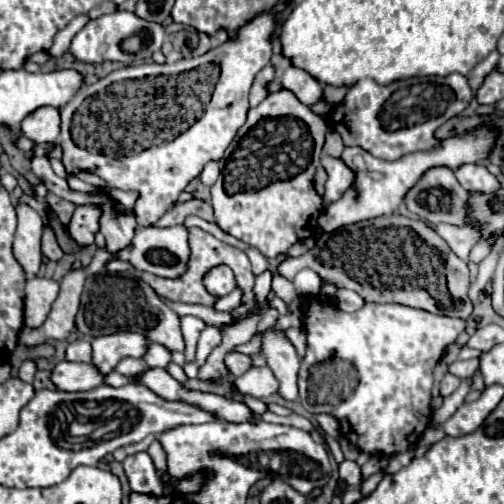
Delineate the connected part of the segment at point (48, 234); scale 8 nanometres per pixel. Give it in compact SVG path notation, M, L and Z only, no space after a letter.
M44 226L44 234L42 234L42 254L48 260L54 260L54 262L64 256L64 252L60 250L60 246L58 246L58 242L54 238L54 232L48 226Z

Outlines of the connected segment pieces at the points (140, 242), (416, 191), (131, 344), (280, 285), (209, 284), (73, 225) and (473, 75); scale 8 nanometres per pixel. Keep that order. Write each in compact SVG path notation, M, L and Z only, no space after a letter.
M172 226L172 228L136 228L134 240L128 248L118 250L118 252L108 252L106 248L100 248L94 258L92 264L88 266L88 276L96 274L100 270L100 266L104 266L108 260L124 260L130 262L136 270L142 272L150 272L156 276L164 276L164 278L172 278L172 276L180 276L180 272L184 272L184 264L188 262L188 234L184 226Z
M436 166L436 168L426 170L422 178L404 196L404 204L408 212L416 214L420 220L428 224L440 224L440 222L464 224L466 222L466 200L468 200L468 192L458 184L454 172L446 166Z
M116 332L110 336L98 336L92 340L92 364L102 374L110 374L114 366L126 356L144 358L148 344L148 338L136 332Z
M274 272L274 280L272 280L272 290L276 292L276 296L280 296L286 304L290 304L294 298L298 298L298 292L294 288L294 284L290 280L284 280L282 276L278 276Z
M218 264L204 274L202 284L212 296L226 296L236 288L236 276L230 266Z
M76 206L74 216L68 224L68 234L80 248L94 244L94 234L98 232L98 218L100 210L96 206Z
M494 50L492 54L488 54L488 58L484 58L480 64L476 64L476 66L472 68L472 72L466 76L466 78L468 78L468 84L470 84L470 88L472 88L474 92L482 86L482 82L486 80L486 76L496 68L498 58L500 58L500 54Z

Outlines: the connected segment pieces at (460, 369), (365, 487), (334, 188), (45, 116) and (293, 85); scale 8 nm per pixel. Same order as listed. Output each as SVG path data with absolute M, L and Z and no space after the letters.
M472 358L472 360L466 360L466 362L456 360L456 362L450 364L448 370L450 370L454 376L458 376L458 378L472 378L474 372L478 370L478 358Z
M381 470L380 472L373 474L369 478L367 478L362 486L361 486L361 493L363 497L368 496L370 493L372 493L376 487L378 486L379 482L382 480L384 477L385 472L384 470Z
M324 154L320 162L322 162L322 168L324 168L326 174L328 174L326 192L324 192L324 202L326 202L326 204L332 204L332 202L340 200L340 196L354 186L356 174L354 174L354 170L350 170L350 168L344 164L342 158L334 158L334 156Z
M38 108L20 124L22 134L36 144L54 142L60 136L60 114L56 108Z
M288 66L284 70L282 86L288 88L290 92L294 92L294 96L306 106L310 106L322 98L322 84L316 78L312 78L306 70L296 68L296 66Z

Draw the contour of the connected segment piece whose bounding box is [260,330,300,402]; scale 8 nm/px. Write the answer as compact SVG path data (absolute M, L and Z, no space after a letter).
M282 330L266 334L260 352L264 354L270 370L274 372L276 380L280 382L278 394L290 402L296 400L298 398L296 374L298 374L300 358L296 356L296 350L292 348L292 344L288 344L288 340L284 338Z

